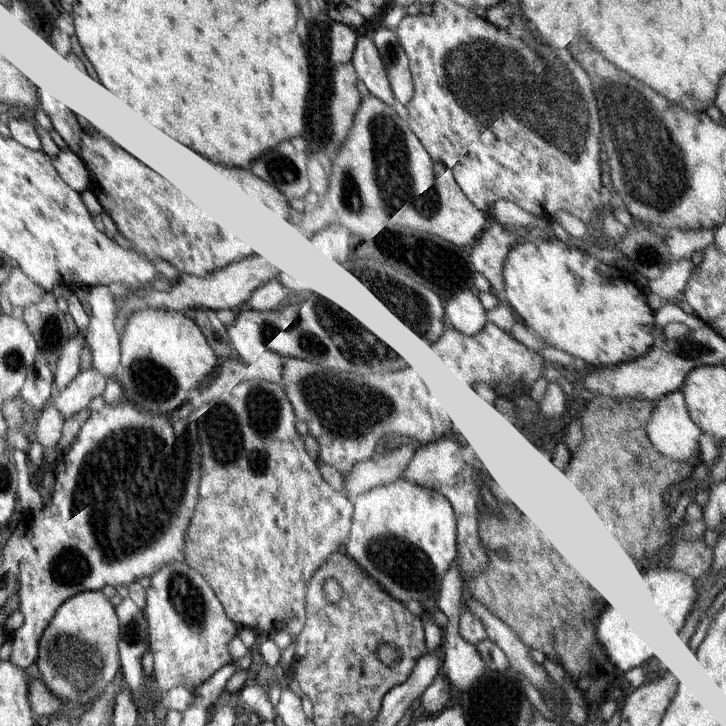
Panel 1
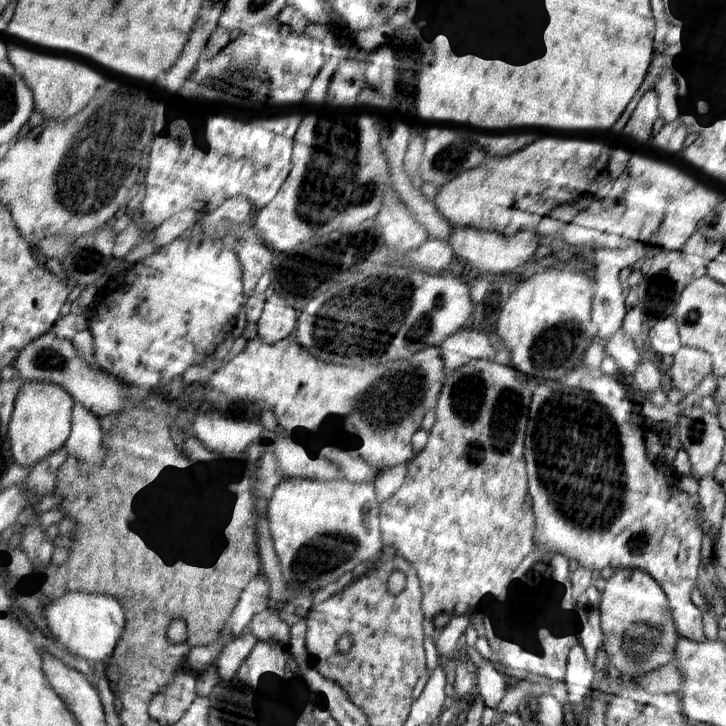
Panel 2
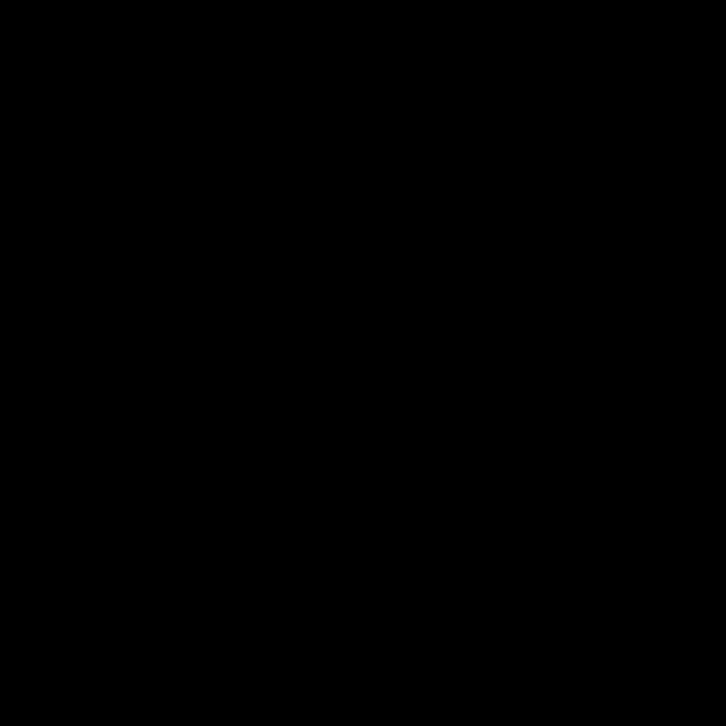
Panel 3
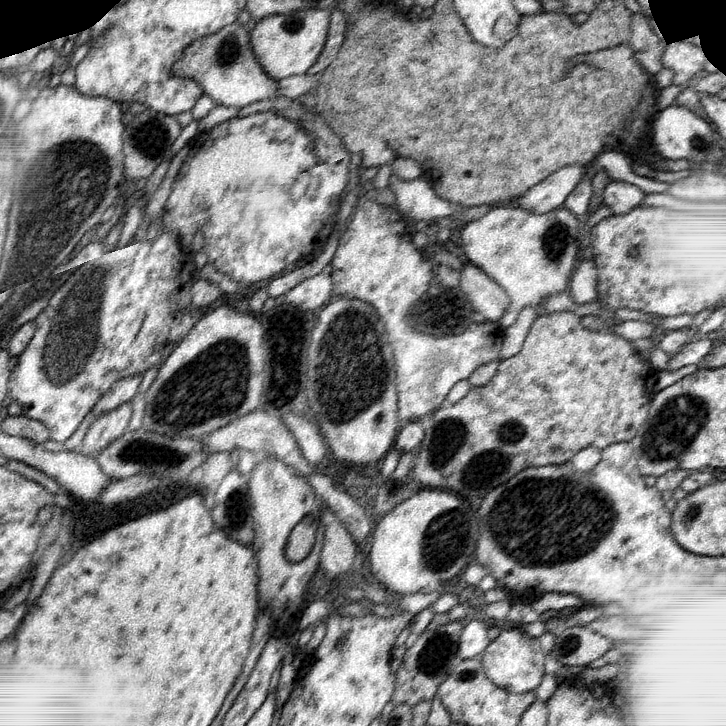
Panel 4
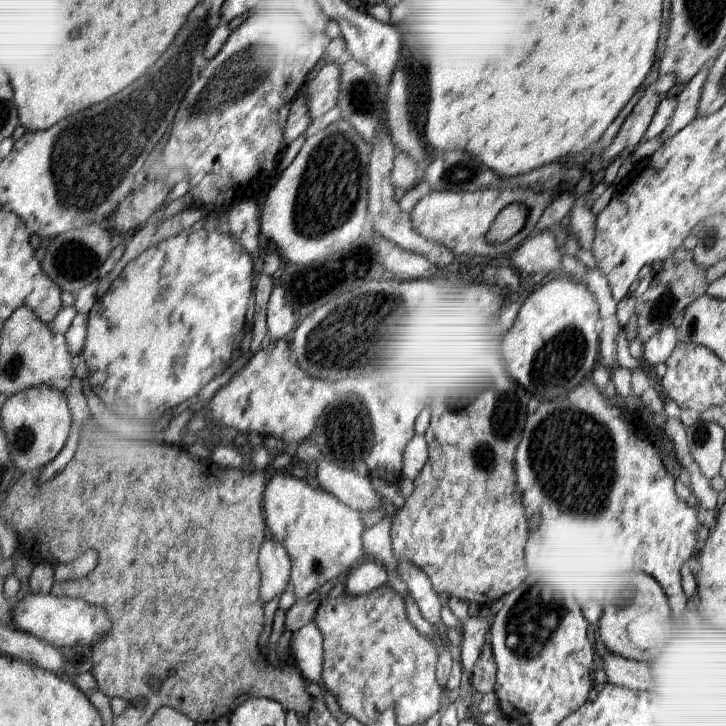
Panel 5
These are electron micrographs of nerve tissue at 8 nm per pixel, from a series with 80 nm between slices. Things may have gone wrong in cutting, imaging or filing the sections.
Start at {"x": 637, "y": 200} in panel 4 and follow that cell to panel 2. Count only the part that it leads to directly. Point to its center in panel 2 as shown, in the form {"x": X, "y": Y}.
{"x": 266, "y": 627}

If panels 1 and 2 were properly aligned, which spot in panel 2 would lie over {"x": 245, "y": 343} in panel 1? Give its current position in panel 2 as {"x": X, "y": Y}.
{"x": 463, "y": 311}

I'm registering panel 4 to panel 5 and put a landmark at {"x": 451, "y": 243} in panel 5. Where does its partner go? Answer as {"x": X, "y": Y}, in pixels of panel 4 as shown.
{"x": 300, "y": 482}

